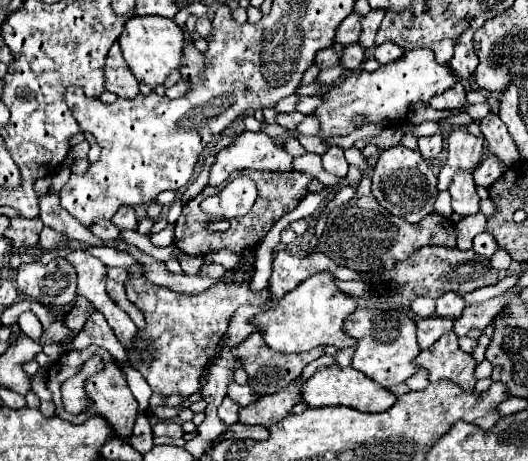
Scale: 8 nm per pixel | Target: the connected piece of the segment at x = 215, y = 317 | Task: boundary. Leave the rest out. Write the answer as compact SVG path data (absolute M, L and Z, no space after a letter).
M142 271L134 273L126 283L126 293L132 303L136 303L144 317L146 329L138 331L134 349L128 351L128 361L138 369L154 393L172 395L182 393L190 397L202 389L202 373L208 361L216 355L216 345L224 335L230 317L240 305L260 305L268 299L268 287L262 291L250 289L252 279L246 283L218 283L206 293L198 295L178 295L168 287L154 287L142 279Z

